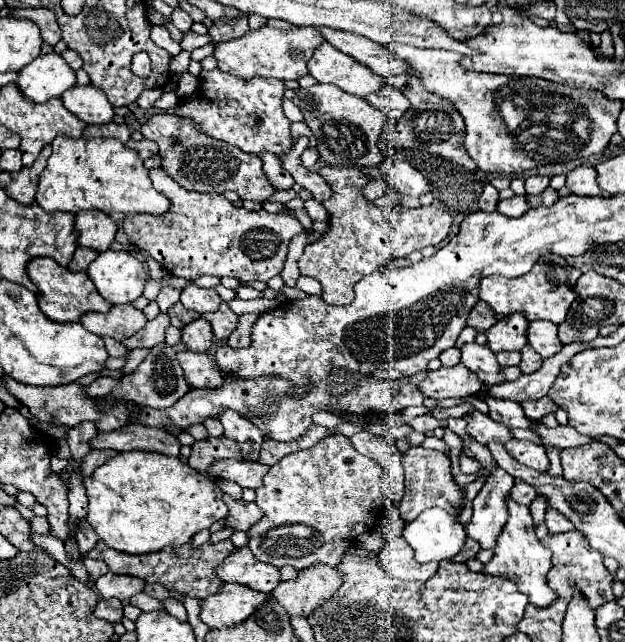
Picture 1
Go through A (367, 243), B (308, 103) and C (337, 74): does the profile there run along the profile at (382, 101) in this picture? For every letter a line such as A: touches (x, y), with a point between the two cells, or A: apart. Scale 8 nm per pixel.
A: apart
B: touches (378, 109)
C: touches (377, 90)

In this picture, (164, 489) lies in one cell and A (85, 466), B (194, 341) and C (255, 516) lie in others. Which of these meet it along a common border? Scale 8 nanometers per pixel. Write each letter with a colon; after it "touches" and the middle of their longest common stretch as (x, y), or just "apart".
A: touches (100, 465)
B: apart
C: touches (226, 504)

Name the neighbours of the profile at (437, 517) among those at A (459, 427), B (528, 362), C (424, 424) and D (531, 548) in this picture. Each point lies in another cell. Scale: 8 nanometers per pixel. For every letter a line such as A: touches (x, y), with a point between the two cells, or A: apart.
A: apart
B: apart
C: apart
D: apart

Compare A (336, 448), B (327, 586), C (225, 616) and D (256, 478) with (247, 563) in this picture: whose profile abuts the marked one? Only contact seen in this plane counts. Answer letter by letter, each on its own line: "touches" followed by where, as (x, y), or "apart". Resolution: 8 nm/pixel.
A: touches (261, 560)
B: touches (276, 586)
C: touches (246, 586)
D: apart

